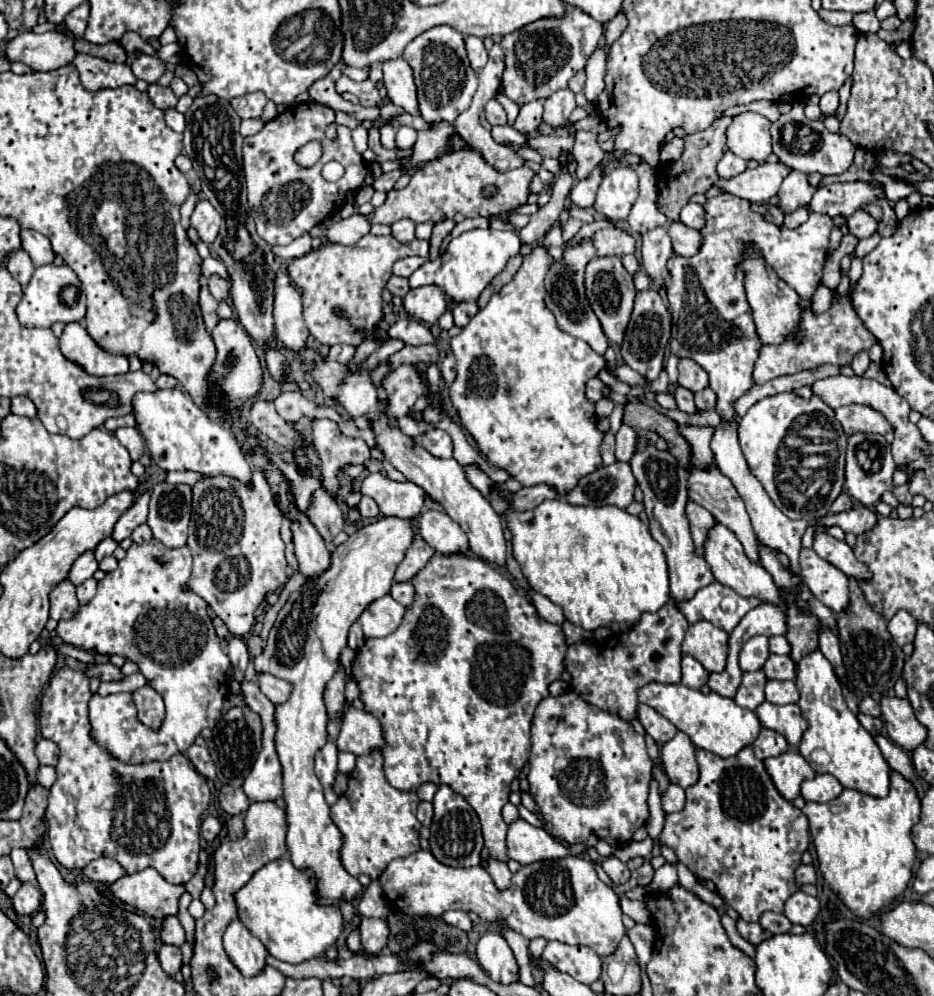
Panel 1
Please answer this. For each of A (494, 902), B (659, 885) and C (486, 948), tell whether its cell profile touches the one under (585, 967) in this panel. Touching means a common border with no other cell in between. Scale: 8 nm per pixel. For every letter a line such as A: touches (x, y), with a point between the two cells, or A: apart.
A: touches (577, 945)
B: apart
C: apart

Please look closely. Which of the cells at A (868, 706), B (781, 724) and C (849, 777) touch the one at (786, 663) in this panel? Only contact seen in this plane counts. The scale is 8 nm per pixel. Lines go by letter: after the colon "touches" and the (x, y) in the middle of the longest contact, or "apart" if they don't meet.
A: apart
B: apart
C: touches (795, 671)

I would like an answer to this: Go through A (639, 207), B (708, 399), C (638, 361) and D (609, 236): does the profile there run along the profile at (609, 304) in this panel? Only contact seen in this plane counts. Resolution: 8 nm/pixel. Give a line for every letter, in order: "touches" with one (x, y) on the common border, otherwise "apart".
A: apart
B: apart
C: touches (629, 319)
D: touches (608, 255)

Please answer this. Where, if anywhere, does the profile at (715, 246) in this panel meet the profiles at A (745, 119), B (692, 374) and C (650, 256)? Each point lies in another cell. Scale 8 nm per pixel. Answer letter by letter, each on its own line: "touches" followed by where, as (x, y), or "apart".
A: apart
B: touches (698, 365)
C: touches (667, 271)

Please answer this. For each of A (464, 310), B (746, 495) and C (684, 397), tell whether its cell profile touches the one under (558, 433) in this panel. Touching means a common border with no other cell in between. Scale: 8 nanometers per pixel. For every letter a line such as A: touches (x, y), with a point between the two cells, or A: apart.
A: touches (470, 318)
B: apart
C: apart

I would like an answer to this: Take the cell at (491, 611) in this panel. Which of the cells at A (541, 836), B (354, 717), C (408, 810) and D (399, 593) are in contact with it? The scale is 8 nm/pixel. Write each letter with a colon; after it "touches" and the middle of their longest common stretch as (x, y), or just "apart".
A: touches (506, 843)
B: touches (380, 725)
C: touches (386, 776)
D: touches (415, 593)

